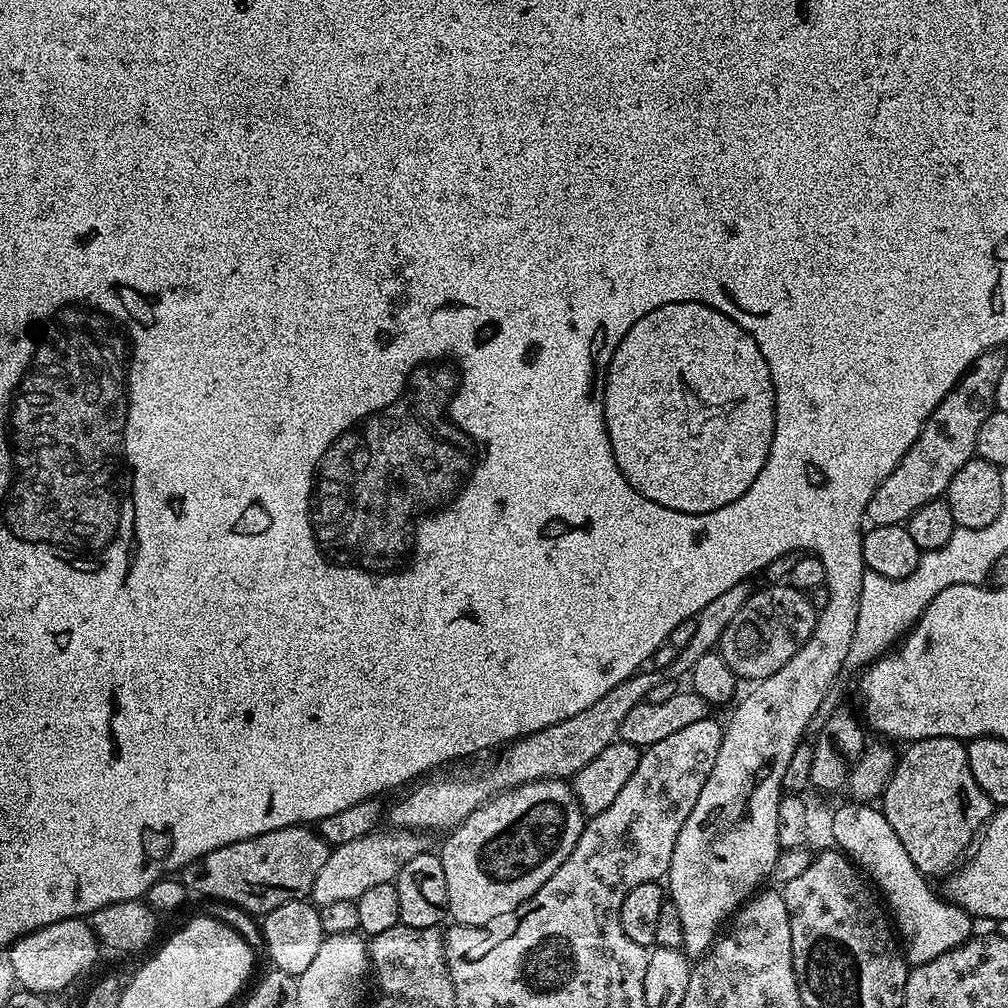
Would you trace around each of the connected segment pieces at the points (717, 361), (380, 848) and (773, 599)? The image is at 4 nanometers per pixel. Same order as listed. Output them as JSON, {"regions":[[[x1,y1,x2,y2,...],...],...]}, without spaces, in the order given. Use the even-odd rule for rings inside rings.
{"regions":[[[674,302,666,306,658,306,650,310,618,342,614,354,610,358,608,372,604,375,604,421,610,438,610,446,614,450,614,458,618,462,618,470,650,502,658,502,658,506,666,506,670,510,678,510,686,514,706,514,742,498,746,490,750,490,750,482,758,478,758,470,766,462,770,454,770,442,774,438,774,422,776,421,776,395,770,378,770,366,766,366,766,358,762,358,762,350,758,350,758,342,738,322,734,322,726,314,714,310,698,302]],[[377,830,354,842,346,842,333,847,321,873,314,880,311,901,317,907,340,901,356,901,373,886,393,883,402,866,410,859,429,849,429,837,407,830]],[[787,582,776,584,773,588,753,591,745,605,738,610,721,635,718,651,726,658,726,666,734,670,741,681,759,682,770,678,808,640,813,639,816,631,818,609,812,605,811,599]]]}

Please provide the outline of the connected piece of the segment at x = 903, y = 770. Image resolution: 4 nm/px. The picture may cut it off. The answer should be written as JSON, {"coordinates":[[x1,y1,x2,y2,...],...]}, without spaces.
{"coordinates":[[939,736,913,740,905,748,882,793,882,811,921,874,943,877,957,867,959,856,969,851,982,826,992,819,994,805,970,774,965,741]]}

